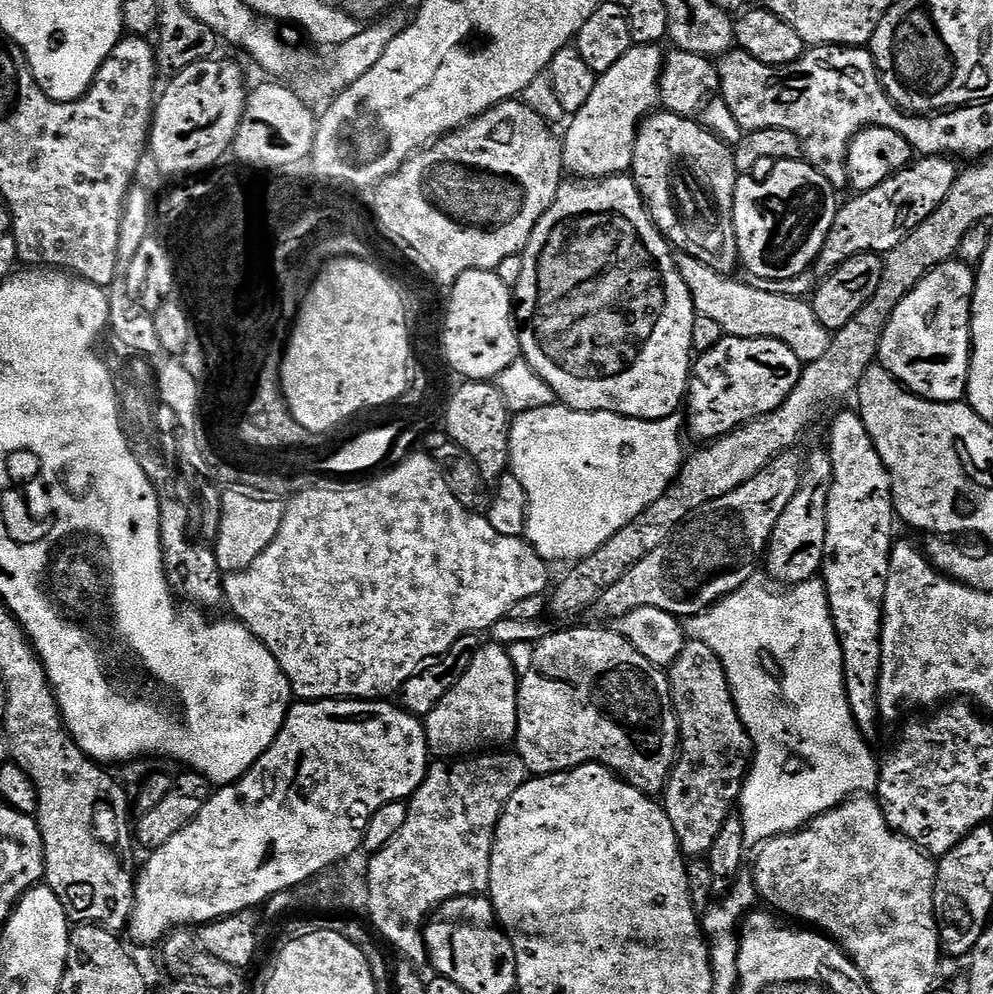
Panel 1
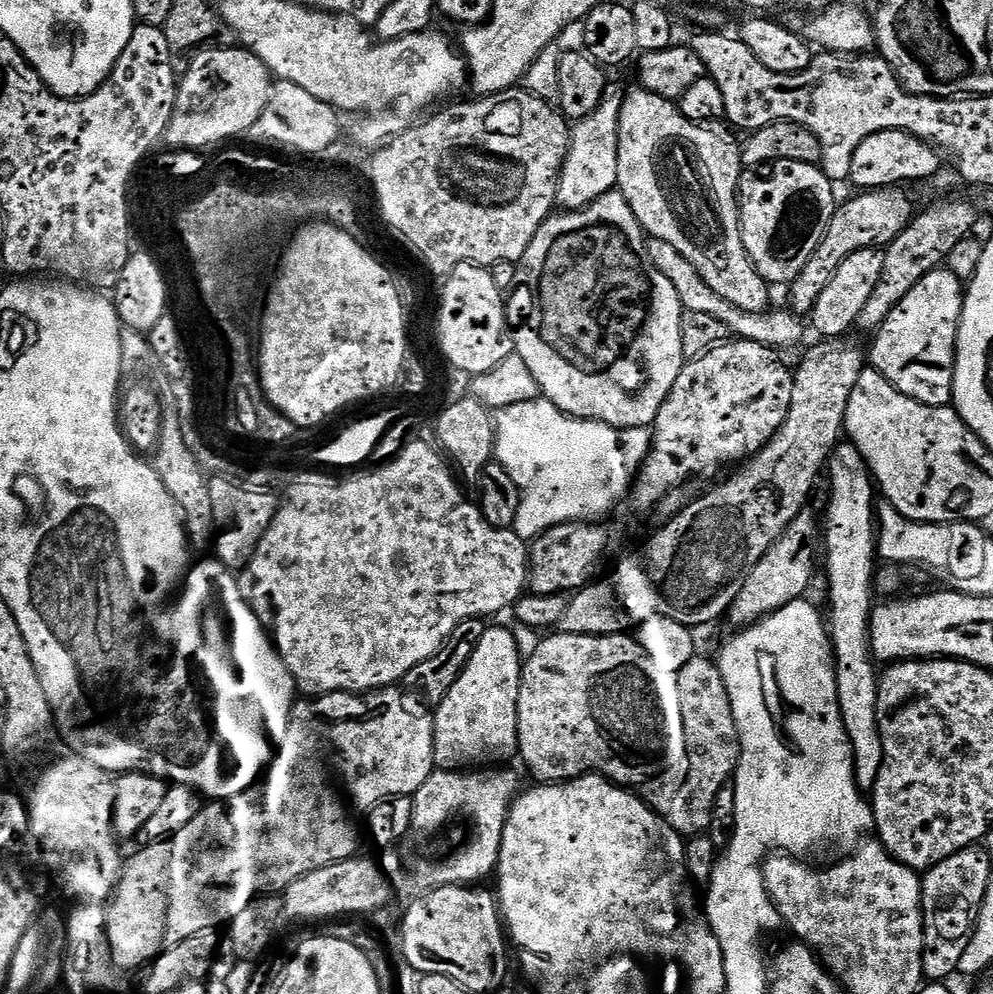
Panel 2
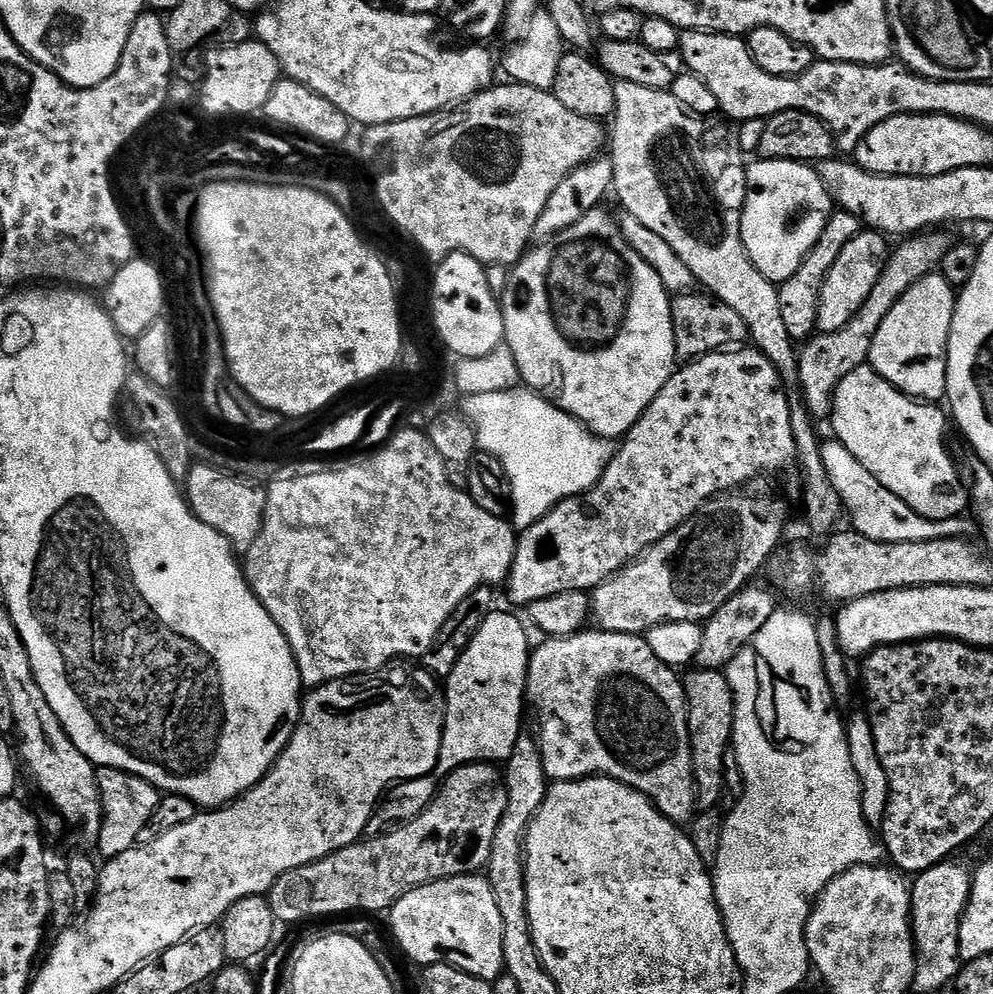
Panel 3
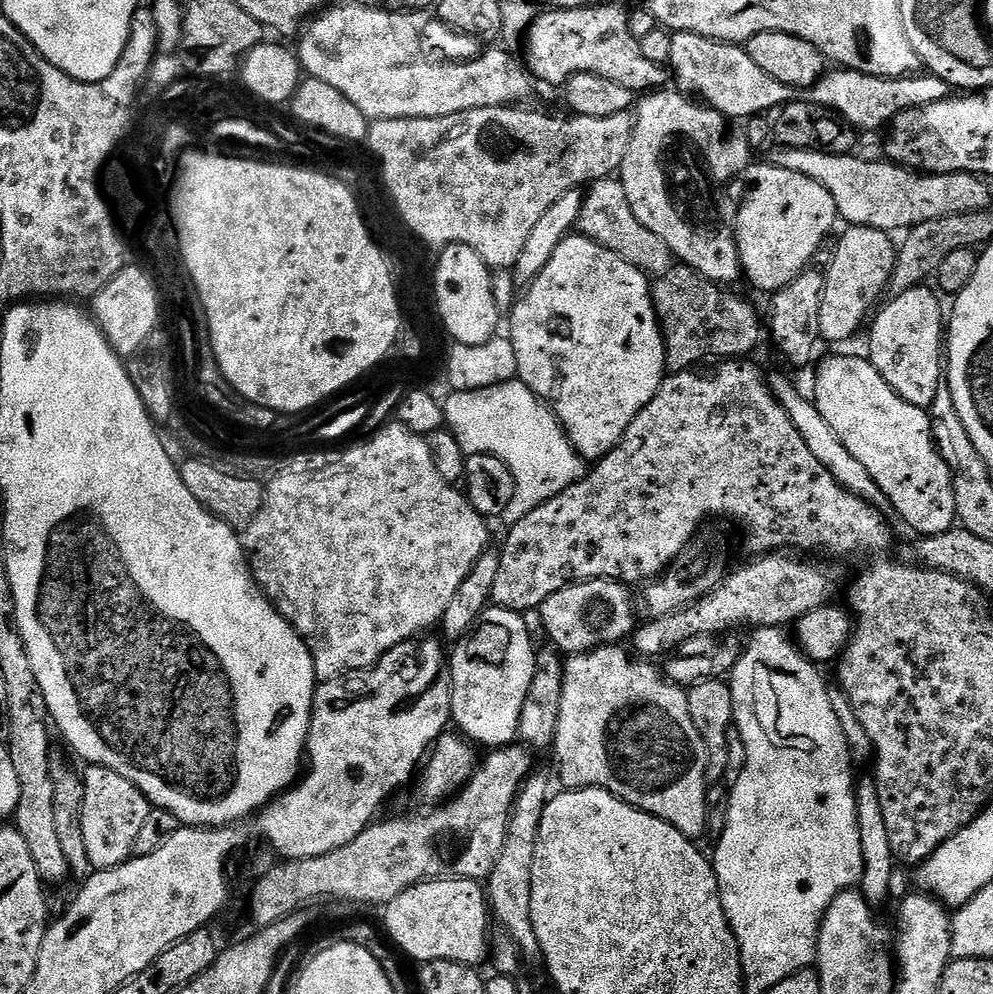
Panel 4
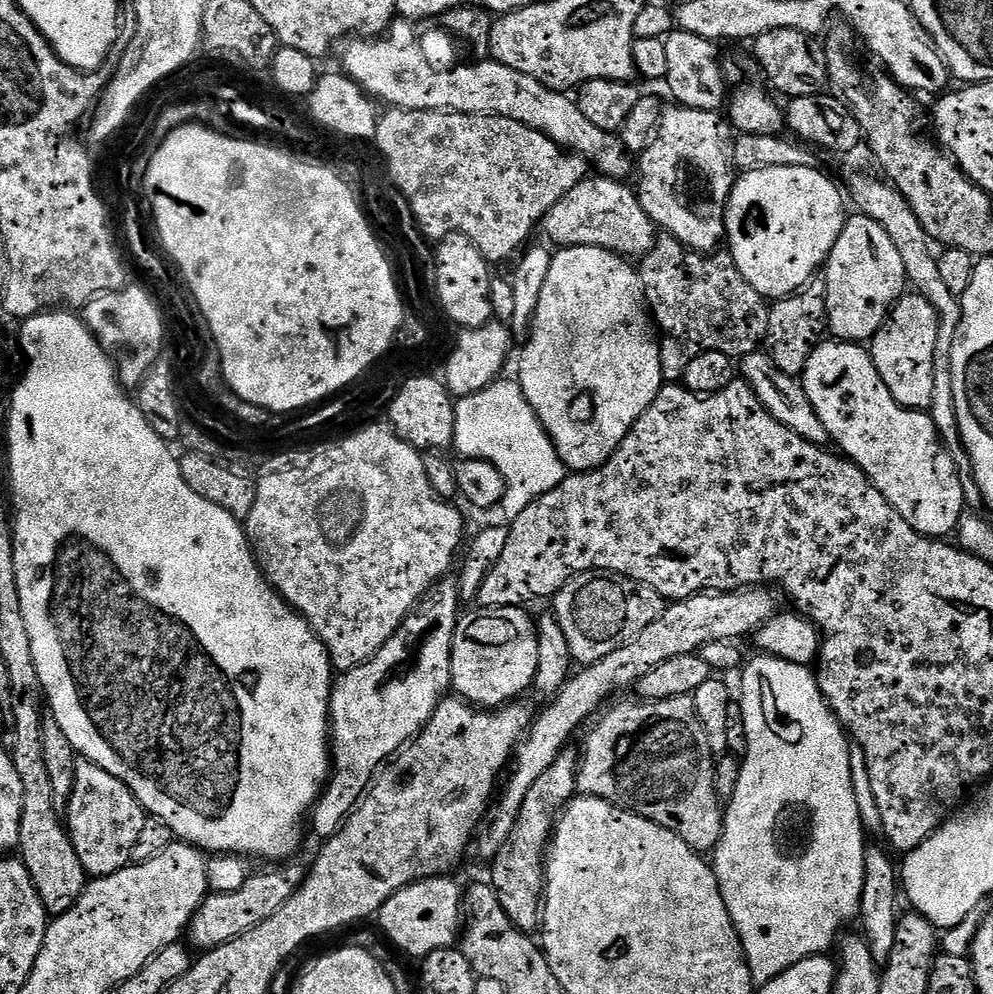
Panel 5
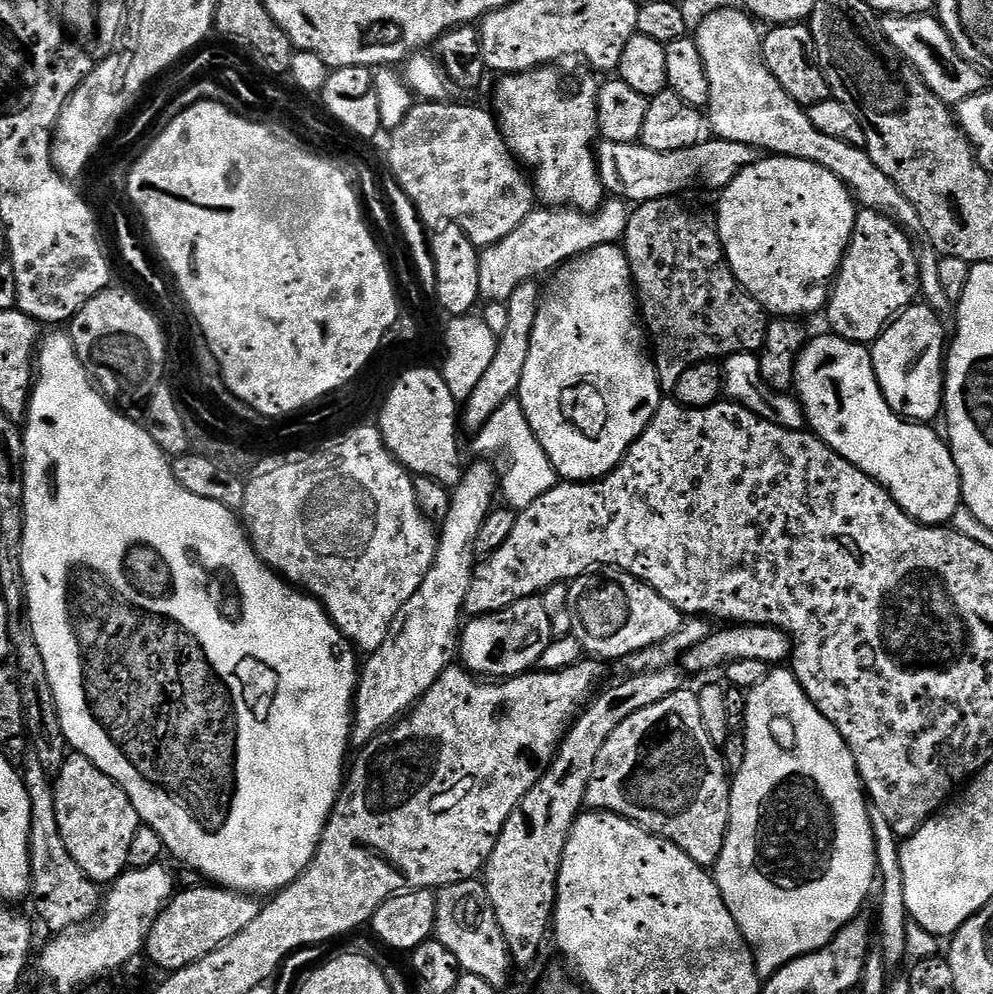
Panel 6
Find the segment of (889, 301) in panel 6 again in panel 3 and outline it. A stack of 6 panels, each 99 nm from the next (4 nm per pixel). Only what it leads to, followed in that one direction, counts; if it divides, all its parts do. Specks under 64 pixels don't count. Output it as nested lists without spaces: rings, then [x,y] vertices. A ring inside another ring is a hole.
[[[862,230],[850,242],[846,242],[842,254],[834,258],[834,266],[826,274],[826,282],[820,291],[820,301],[818,302],[818,322],[817,329],[820,332],[833,332],[842,330],[854,314],[858,314],[858,309],[862,307],[862,302],[870,298],[870,290],[874,290],[874,282],[882,274],[882,270],[888,264],[890,255],[890,244],[885,233],[875,230]]]

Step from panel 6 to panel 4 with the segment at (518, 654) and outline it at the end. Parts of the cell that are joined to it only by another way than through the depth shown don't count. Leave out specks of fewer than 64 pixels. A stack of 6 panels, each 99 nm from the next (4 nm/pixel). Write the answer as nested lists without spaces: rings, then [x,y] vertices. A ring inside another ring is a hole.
[[[489,606],[476,620],[476,624],[471,628],[462,639],[455,641],[453,650],[450,652],[450,679],[452,681],[452,719],[453,725],[457,724],[459,735],[473,745],[479,746],[484,750],[495,750],[511,745],[517,739],[520,731],[520,715],[522,714],[522,702],[526,702],[526,690],[530,690],[530,678],[534,678],[534,662],[536,661],[536,648],[526,632],[526,626],[523,624],[523,618],[519,612],[511,612],[505,608]]]

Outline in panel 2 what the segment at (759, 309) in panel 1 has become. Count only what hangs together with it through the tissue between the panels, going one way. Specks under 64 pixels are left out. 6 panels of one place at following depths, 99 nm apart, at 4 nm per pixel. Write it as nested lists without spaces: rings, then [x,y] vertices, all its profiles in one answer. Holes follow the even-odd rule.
[[[649,239],[648,256],[652,259],[652,264],[658,270],[662,270],[662,274],[666,274],[666,278],[670,278],[670,282],[674,282],[674,288],[678,290],[678,296],[685,313],[710,314],[727,326],[733,337],[758,342],[768,348],[785,350],[784,348],[796,348],[803,342],[805,321],[795,312],[791,310],[785,310],[785,312],[775,312],[775,310],[747,312],[740,310],[738,306],[732,306],[730,302],[726,302],[726,298],[716,294],[706,284],[702,274],[694,268],[693,263],[687,258],[682,258],[682,254],[678,254],[678,250],[674,250],[674,246],[670,246],[670,242]]]

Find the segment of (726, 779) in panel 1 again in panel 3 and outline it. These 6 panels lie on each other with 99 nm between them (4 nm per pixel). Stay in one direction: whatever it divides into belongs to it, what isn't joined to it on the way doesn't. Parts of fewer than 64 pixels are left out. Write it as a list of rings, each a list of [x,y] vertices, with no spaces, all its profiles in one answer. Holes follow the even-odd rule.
[[[696,668],[687,675],[683,677],[684,697],[688,703],[688,733],[692,747],[692,773],[696,783],[696,806],[700,810],[715,809],[724,794],[724,772],[726,758],[732,746],[736,699],[723,671],[715,668]]]

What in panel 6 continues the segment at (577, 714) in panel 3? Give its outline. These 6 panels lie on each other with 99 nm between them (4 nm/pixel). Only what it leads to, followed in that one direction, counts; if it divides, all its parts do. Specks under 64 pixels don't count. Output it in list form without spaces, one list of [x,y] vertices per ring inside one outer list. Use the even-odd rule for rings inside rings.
[[[685,690],[678,694],[670,694],[670,698],[662,698],[662,702],[657,702],[655,706],[646,706],[642,710],[638,710],[638,714],[630,714],[630,718],[626,718],[626,722],[622,722],[622,726],[618,726],[618,730],[614,730],[614,734],[610,734],[610,738],[606,738],[606,746],[602,746],[602,754],[598,754],[598,762],[594,766],[594,778],[590,778],[590,786],[586,790],[584,803],[589,809],[598,812],[613,812],[615,816],[633,820],[647,832],[652,832],[655,836],[660,836],[663,840],[668,840],[674,846],[678,846],[686,855],[694,858],[694,862],[698,862],[701,868],[711,869],[718,862],[718,858],[722,854],[722,846],[726,842],[730,822],[731,793],[732,780],[728,768],[724,764],[724,755],[710,738],[710,734],[706,734],[706,726],[702,726],[702,714],[698,710],[696,692]]]

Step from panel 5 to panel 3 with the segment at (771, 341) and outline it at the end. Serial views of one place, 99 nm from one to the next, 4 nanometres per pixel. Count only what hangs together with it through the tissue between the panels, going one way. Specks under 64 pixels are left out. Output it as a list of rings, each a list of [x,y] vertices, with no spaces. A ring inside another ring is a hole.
[[[843,210],[833,211],[826,222],[826,230],[822,230],[822,238],[814,242],[814,250],[810,250],[802,266],[798,266],[798,270],[794,270],[794,274],[790,274],[790,278],[786,278],[786,282],[779,285],[778,303],[782,306],[782,318],[793,342],[807,342],[817,335],[818,302],[820,291],[826,282],[826,274],[830,266],[834,266],[834,258],[842,254],[846,242],[850,242],[850,238],[854,238],[861,231],[862,221],[857,216]]]

